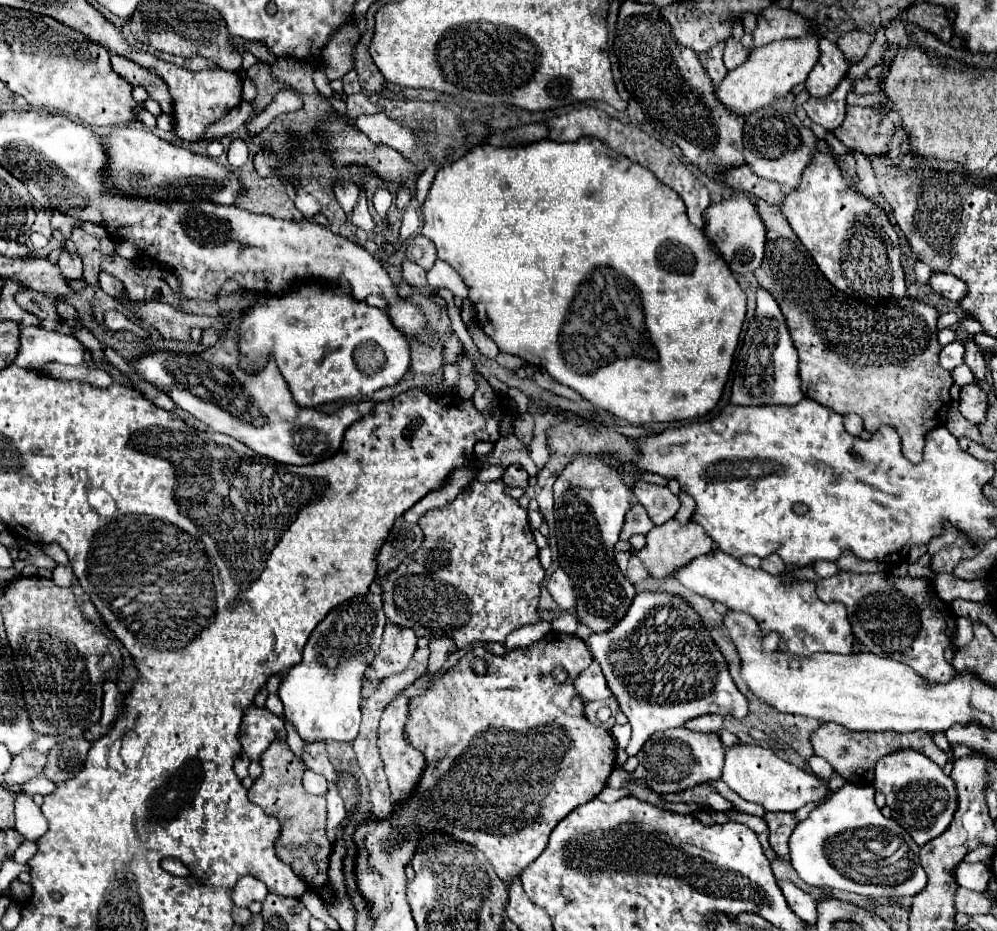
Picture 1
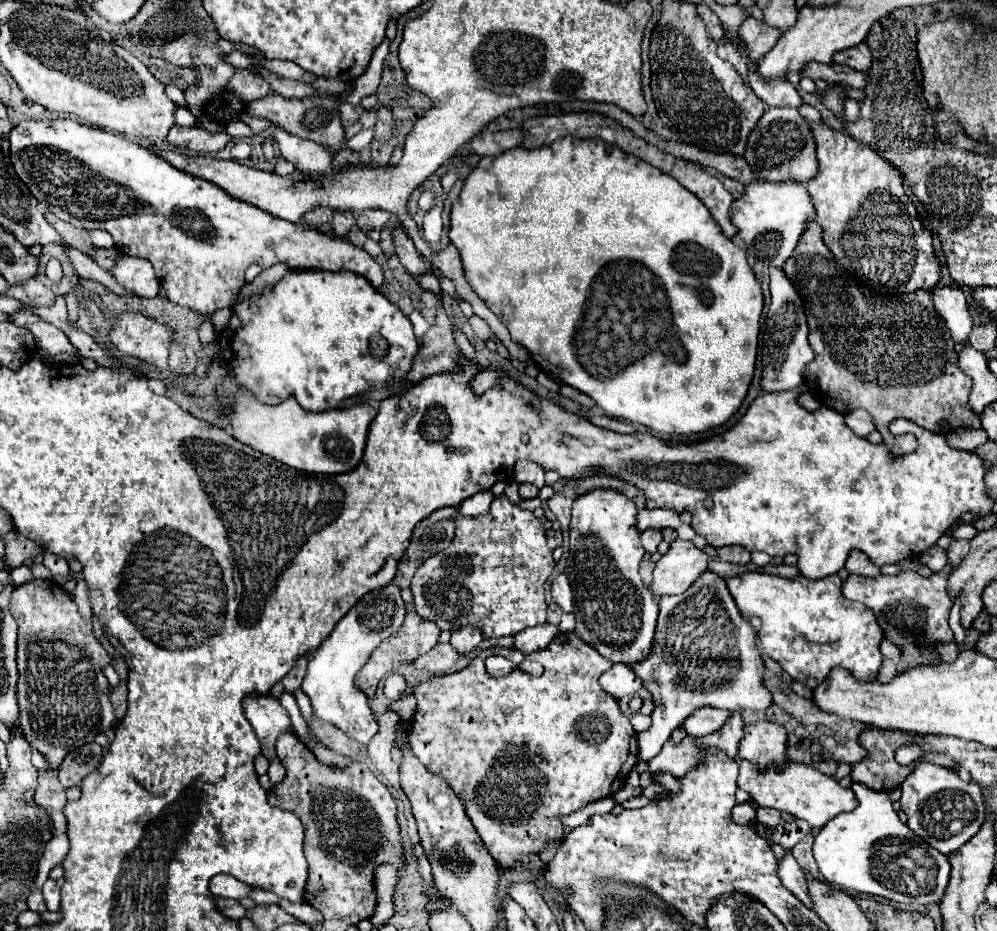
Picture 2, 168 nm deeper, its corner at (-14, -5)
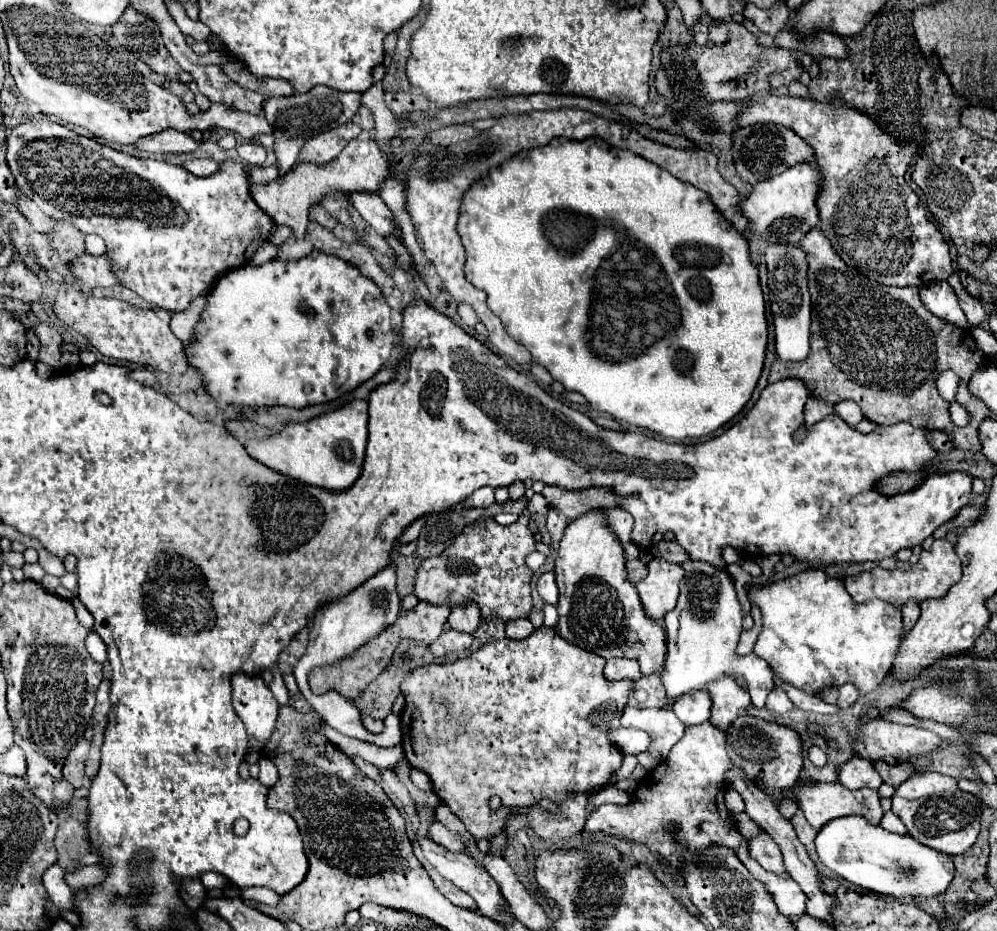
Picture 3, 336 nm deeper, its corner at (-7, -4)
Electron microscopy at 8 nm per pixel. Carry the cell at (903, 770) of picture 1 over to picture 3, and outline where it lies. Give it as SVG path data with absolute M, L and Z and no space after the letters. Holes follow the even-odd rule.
M913 773L895 789L891 811L905 823L907 833L923 845L947 855L965 853L979 835L981 803L973 793L961 791L957 779L941 773Z

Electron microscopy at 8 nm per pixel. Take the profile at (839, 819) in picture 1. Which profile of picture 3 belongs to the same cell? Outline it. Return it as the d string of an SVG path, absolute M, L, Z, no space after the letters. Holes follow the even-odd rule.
M861 815L837 817L825 823L815 837L819 861L845 881L873 893L903 899L937 897L953 879L953 859L931 847L921 845L909 835L899 835L869 823Z

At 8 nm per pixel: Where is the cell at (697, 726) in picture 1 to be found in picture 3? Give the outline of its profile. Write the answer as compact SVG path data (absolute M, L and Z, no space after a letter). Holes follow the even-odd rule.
M693 691L677 699L671 709L687 727L691 727L697 723L705 723L711 717L711 699L707 691Z

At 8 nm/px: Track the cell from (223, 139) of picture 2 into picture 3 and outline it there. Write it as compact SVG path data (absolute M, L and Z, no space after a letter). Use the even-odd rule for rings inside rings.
M169 129L139 139L137 147L151 153L189 153L199 147L199 141L195 141L189 133Z

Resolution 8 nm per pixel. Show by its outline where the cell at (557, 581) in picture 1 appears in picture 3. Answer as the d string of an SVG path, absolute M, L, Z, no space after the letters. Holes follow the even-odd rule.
M547 571L537 579L537 591L545 603L557 605L559 591L557 591L557 583L555 583L555 571Z

